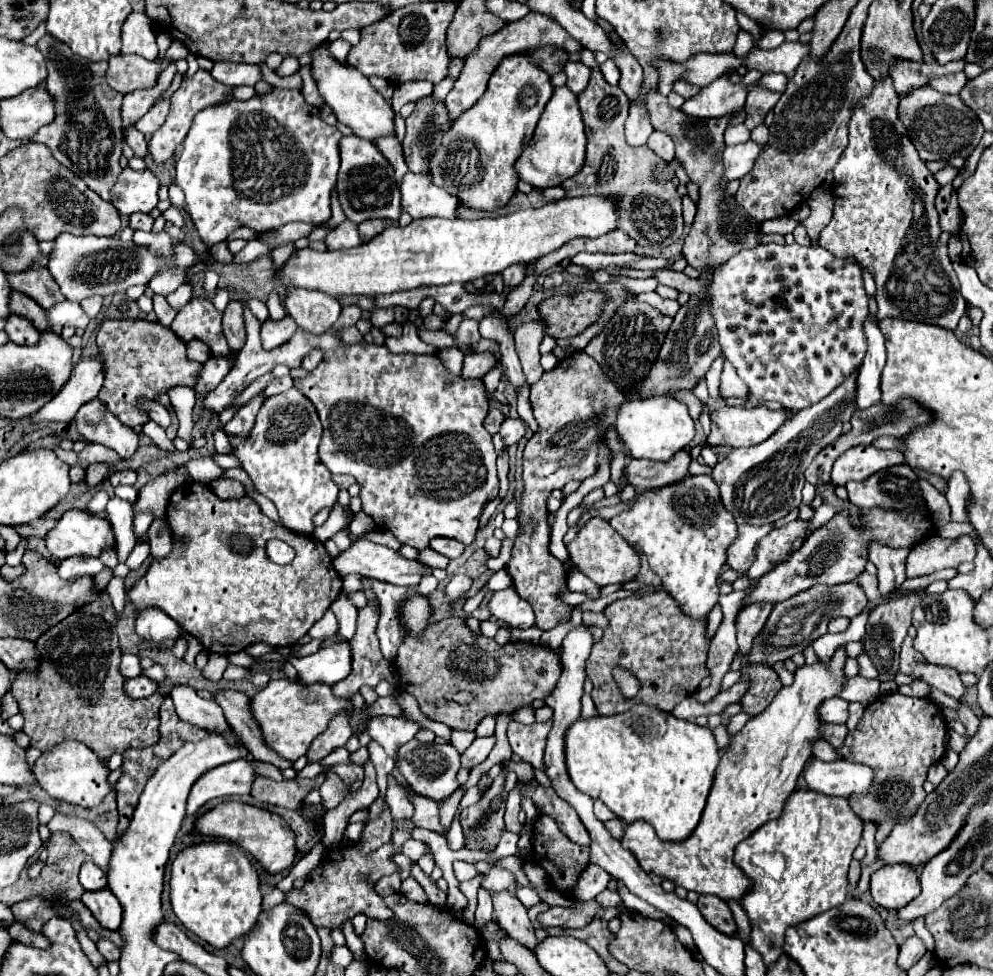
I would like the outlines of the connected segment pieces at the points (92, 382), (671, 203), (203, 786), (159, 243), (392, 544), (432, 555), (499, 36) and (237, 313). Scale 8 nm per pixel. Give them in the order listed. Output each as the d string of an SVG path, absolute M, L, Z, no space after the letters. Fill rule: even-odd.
M83 359L75 365L69 381L61 387L59 395L45 407L31 415L31 425L51 421L73 421L79 407L97 397L103 385L103 365L97 359Z
M599 69L591 71L589 85L579 97L579 109L585 123L587 135L587 153L585 163L579 173L571 179L563 181L565 197L583 197L583 195L607 195L613 197L619 205L619 221L617 229L627 233L641 247L667 247L675 243L683 235L683 215L681 215L681 197L671 181L659 183L657 171L667 169L667 161L659 159L651 149L643 151L639 147L631 147L623 135L623 123L627 119L629 99L623 95L619 87L609 85ZM609 99L615 101L615 107L607 105Z
M247 759L223 763L223 767L215 767L201 775L191 787L187 799L187 815L193 815L201 805L211 799L225 795L247 795L251 789L251 781L257 777Z
M135 231L133 235L133 243L141 243L151 247L151 251L159 251L161 255L171 255L171 237L167 235L167 231L155 233L155 231Z
M374 529L373 531L365 533L365 535L362 536L353 535L349 531L349 537L352 542L356 541L359 538L364 538L369 541L373 541L374 543L392 548L396 551L398 551L399 548L402 546L402 544L397 540L397 538L390 531L387 530Z
M427 547L427 549L419 551L417 561L425 563L425 565L429 565L429 567L441 567L441 569L445 569L445 567L447 567L447 563L449 563L449 559L447 559L445 555L441 555L441 553L433 551L431 547Z
M529 13L519 21L507 23L503 29L499 29L493 35L487 35L479 41L479 45L475 47L475 51L471 55L467 55L465 59L465 67L461 71L461 75L457 77L453 89L449 91L449 95L445 97L445 107L449 111L451 119L457 119L461 113L465 113L467 109L471 109L481 95L487 89L487 81L489 75L495 71L495 67L499 65L499 61L507 55L515 55L515 53L525 53L529 49L535 49L539 45L557 45L567 53L577 53L581 51L581 43L571 39L571 35L567 35L567 31L563 31L563 27L559 27L559 23L555 23L553 19L547 19L547 15L537 15L537 13Z
M231 301L223 311L223 335L233 351L239 351L243 347L243 305L239 301Z

